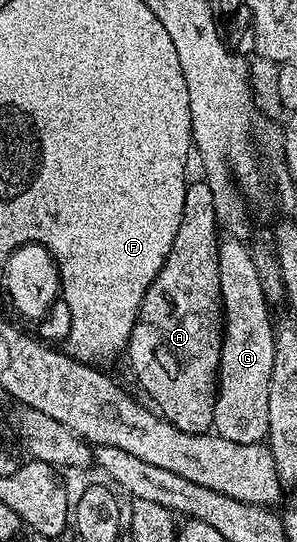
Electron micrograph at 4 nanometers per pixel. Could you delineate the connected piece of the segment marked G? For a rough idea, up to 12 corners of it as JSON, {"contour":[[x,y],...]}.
{"contour":[[218,245],[225,335],[213,430],[269,436],[275,322],[253,251]]}

